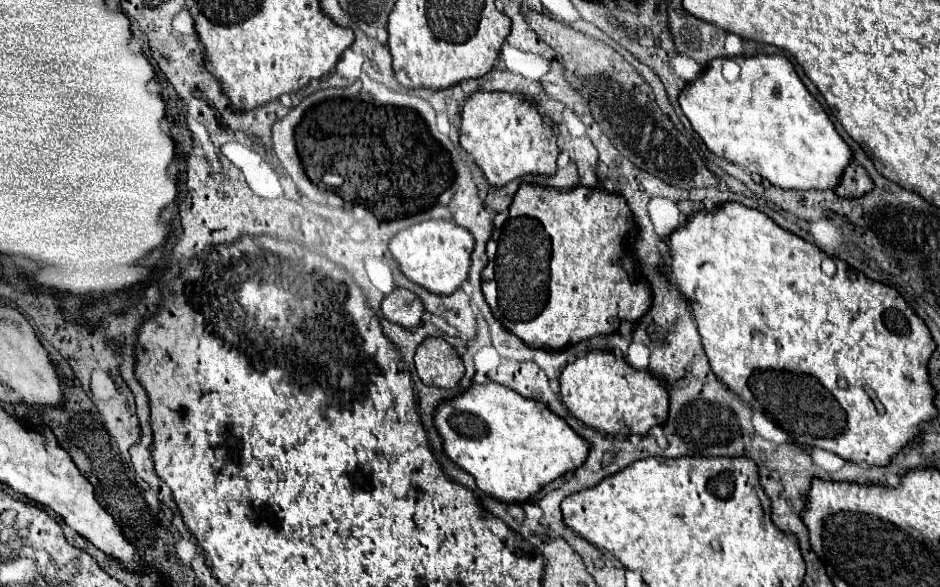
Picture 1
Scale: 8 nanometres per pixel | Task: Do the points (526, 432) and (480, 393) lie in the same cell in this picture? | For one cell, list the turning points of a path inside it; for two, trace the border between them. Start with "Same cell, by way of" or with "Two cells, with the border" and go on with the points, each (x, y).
Same cell, by way of (513, 438)

